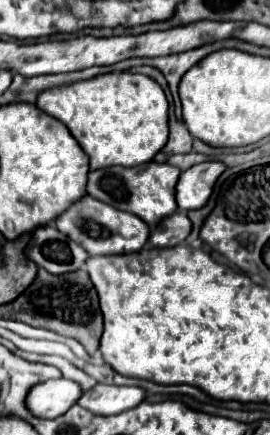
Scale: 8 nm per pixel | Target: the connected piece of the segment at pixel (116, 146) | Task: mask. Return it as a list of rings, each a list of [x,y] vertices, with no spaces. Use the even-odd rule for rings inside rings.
[[[110,72],[38,94],[36,106],[68,126],[90,158],[90,170],[150,162],[168,140],[168,102],[156,80],[144,74]]]

